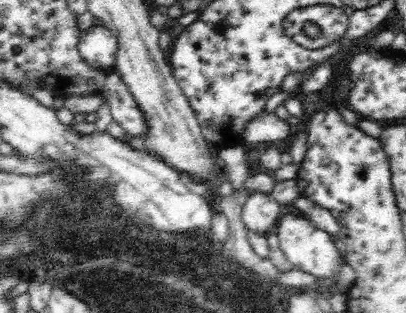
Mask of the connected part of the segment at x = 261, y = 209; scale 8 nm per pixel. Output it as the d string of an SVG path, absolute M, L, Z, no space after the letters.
M252 193L242 207L242 220L248 231L265 236L275 233L282 214L282 205L272 196Z

